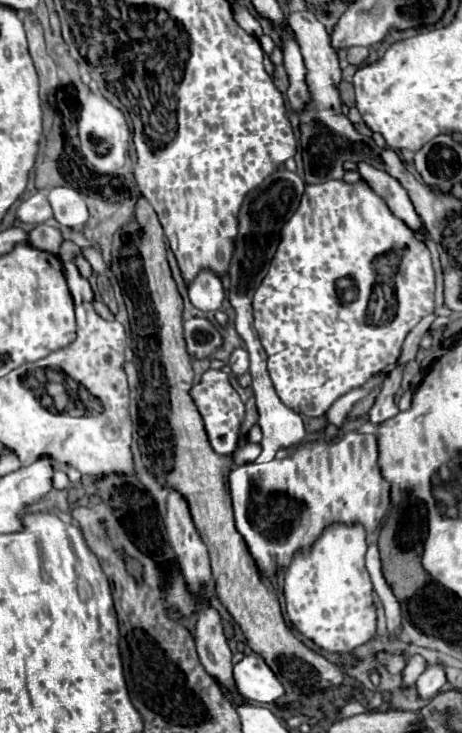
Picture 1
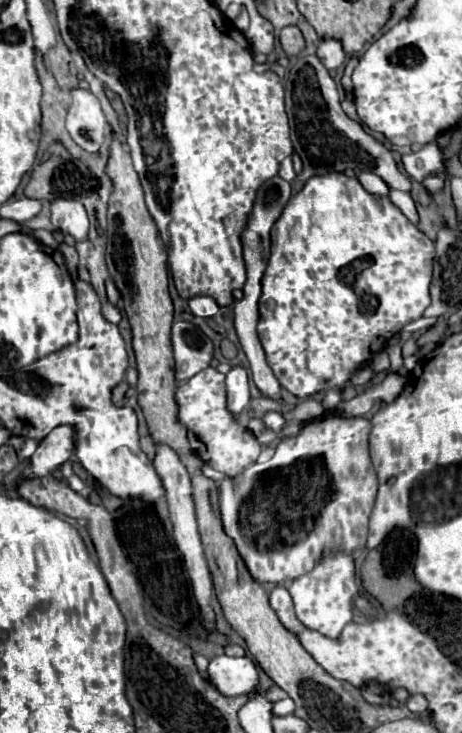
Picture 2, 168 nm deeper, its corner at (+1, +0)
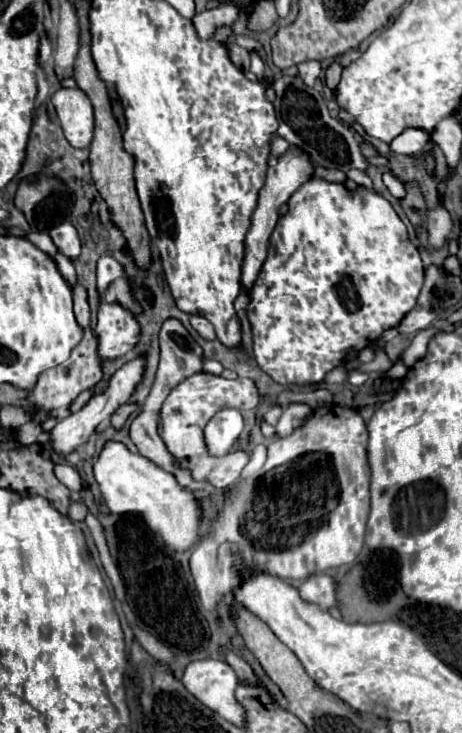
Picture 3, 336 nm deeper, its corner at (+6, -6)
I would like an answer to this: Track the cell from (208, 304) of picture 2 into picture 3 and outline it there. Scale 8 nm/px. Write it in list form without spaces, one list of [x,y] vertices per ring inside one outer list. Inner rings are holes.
[[[192,315],[192,317],[190,317],[190,323],[192,323],[192,327],[198,331],[198,335],[200,335],[202,339],[206,339],[206,341],[216,339],[214,325],[212,325],[208,319],[204,319],[204,317],[200,317],[200,315]]]

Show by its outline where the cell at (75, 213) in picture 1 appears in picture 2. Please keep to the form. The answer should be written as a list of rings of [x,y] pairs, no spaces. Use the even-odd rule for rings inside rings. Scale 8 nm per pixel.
[[[59,197],[57,201],[51,201],[49,211],[51,211],[51,223],[59,231],[73,235],[75,241],[87,239],[89,215],[87,215],[83,203],[75,201],[75,199],[63,199],[63,197]]]

